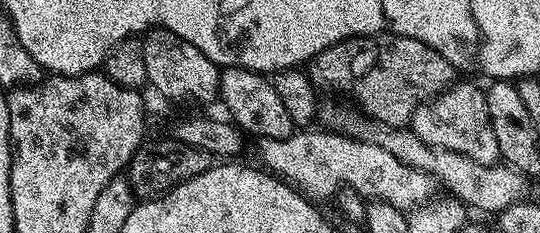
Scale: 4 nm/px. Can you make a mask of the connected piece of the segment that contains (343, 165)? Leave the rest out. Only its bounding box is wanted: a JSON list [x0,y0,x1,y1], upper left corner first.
[259,128,438,211]

